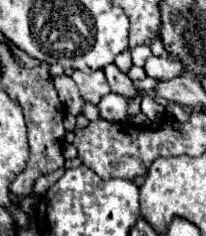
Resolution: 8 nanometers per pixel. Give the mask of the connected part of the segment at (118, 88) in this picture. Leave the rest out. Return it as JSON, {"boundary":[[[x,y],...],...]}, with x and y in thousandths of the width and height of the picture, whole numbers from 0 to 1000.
{"boundary":[[[553,267],[515,275],[505,309],[515,309],[515,335],[544,369],[544,394],[602,403],[621,419],[621,504],[641,513],[680,479],[680,419],[689,419],[680,386],[650,369],[641,335],[621,335],[621,318],[602,318]]]}

